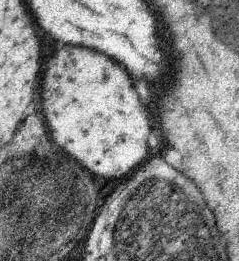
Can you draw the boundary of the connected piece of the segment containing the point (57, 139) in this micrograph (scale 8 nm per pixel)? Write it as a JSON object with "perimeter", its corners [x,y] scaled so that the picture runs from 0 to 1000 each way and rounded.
{"perimeter":[[[293,172],[226,188],[184,241],[184,295],[167,295],[167,418],[201,448],[201,517],[218,540],[402,678],[510,686],[611,609],[611,533],[628,510],[619,425],[586,395],[519,257],[393,188]]]}

